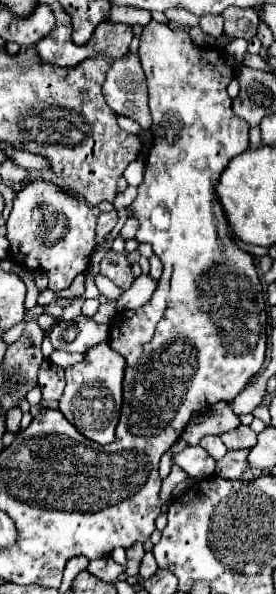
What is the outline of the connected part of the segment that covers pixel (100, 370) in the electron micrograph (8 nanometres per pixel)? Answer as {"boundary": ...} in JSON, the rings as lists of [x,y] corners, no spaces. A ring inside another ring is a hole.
{"boundary":[[[108,340],[102,346],[86,352],[86,362],[72,366],[66,370],[66,388],[62,398],[58,400],[58,410],[74,424],[74,428],[92,442],[98,444],[112,444],[114,430],[120,418],[122,406],[122,372],[124,372],[124,358],[114,354]]]}

